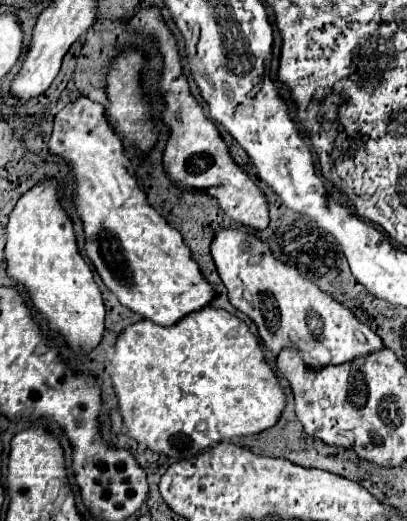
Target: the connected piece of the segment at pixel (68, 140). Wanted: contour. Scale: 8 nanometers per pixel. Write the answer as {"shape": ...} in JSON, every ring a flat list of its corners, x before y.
{"shape":[[86,97,64,105,54,117,50,153,62,155,72,165,78,181,74,201,84,223,86,255,124,307,170,327,214,301,216,293,202,277,182,235,146,203,146,193,136,183,136,169,104,117,104,105]]}

